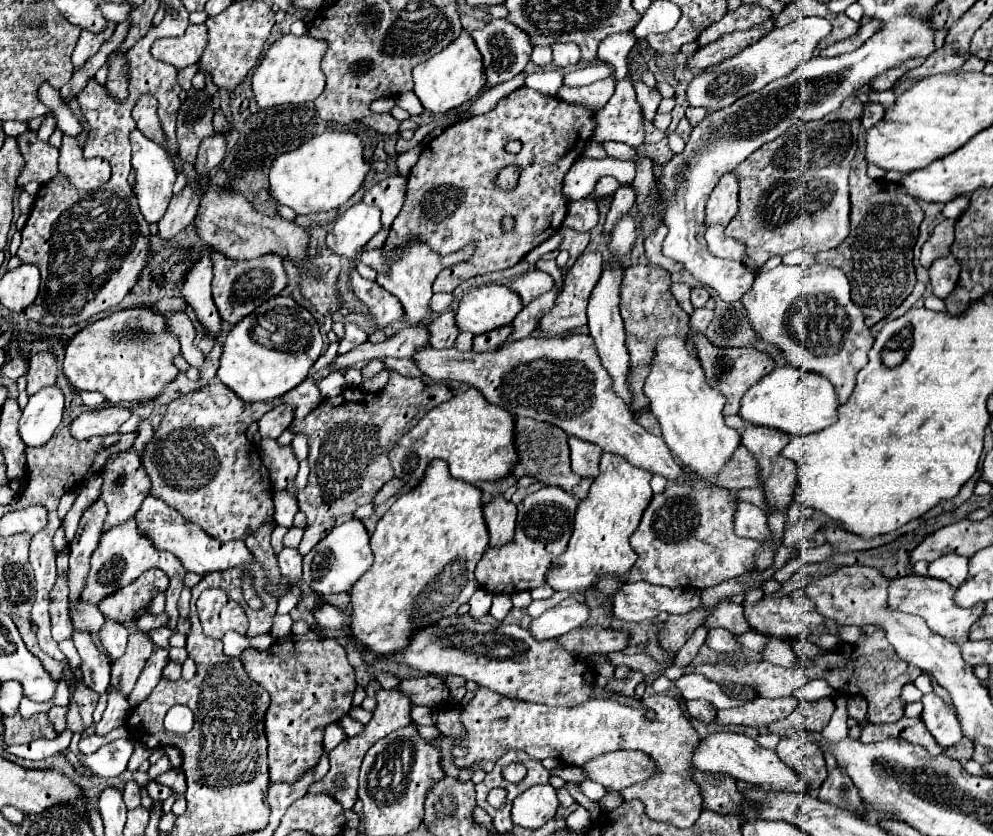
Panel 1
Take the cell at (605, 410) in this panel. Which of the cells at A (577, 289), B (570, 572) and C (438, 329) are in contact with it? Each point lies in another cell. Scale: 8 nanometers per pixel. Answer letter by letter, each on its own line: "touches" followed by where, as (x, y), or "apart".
A: touches (562, 334)
B: touches (628, 461)
C: touches (440, 348)

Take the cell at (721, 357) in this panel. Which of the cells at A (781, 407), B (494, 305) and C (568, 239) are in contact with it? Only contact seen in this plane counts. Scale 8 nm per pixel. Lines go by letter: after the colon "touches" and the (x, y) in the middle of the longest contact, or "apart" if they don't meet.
A: touches (751, 386)
B: apart
C: apart

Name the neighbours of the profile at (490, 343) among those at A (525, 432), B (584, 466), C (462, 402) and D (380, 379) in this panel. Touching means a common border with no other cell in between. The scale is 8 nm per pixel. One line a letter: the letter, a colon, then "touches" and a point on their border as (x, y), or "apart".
A: apart
B: apart
C: apart
D: apart

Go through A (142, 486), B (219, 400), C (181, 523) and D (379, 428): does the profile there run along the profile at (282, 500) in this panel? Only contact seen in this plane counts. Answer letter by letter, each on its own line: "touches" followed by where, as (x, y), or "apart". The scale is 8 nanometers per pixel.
A: apart
B: touches (273, 507)
C: apart
D: touches (297, 501)

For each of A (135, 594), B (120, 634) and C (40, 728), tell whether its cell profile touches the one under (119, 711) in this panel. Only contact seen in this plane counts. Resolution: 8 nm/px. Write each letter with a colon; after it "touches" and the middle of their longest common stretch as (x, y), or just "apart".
A: apart
B: apart
C: apart

